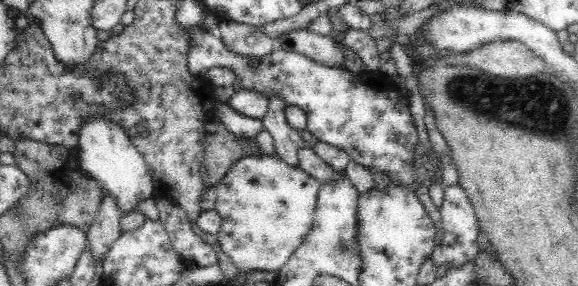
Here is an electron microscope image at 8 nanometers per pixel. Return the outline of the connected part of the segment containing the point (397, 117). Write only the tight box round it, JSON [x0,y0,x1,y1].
[186,30,420,193]

